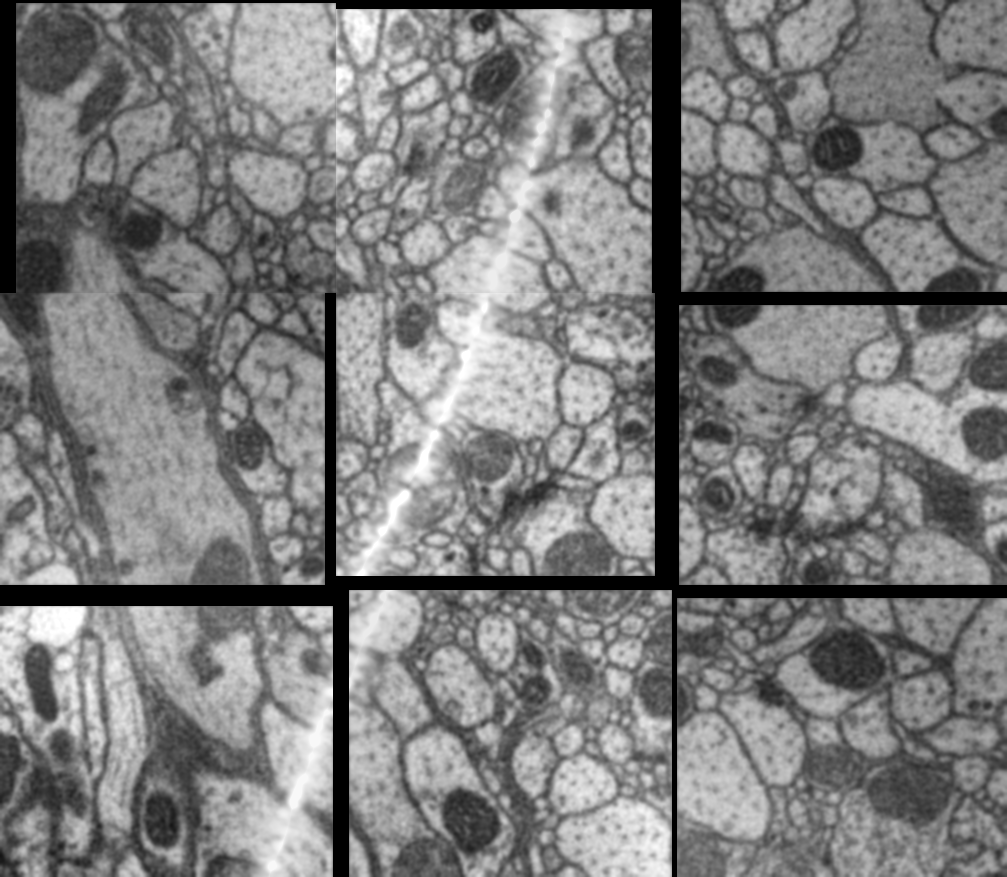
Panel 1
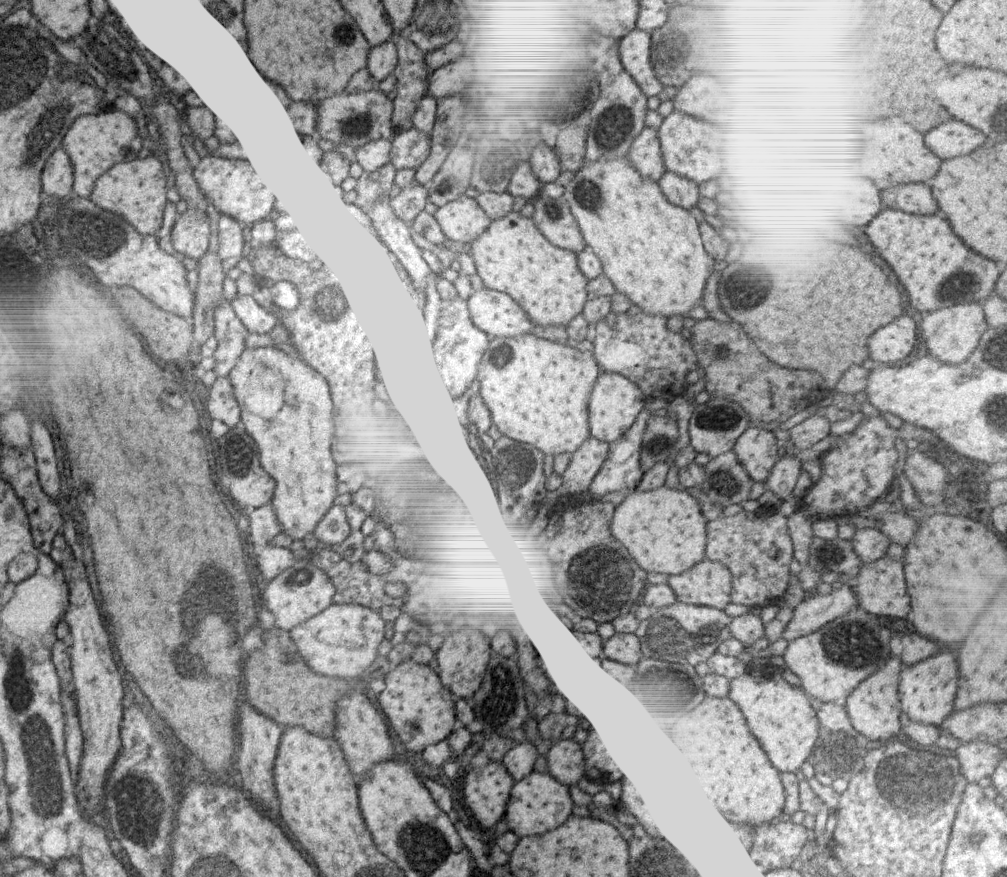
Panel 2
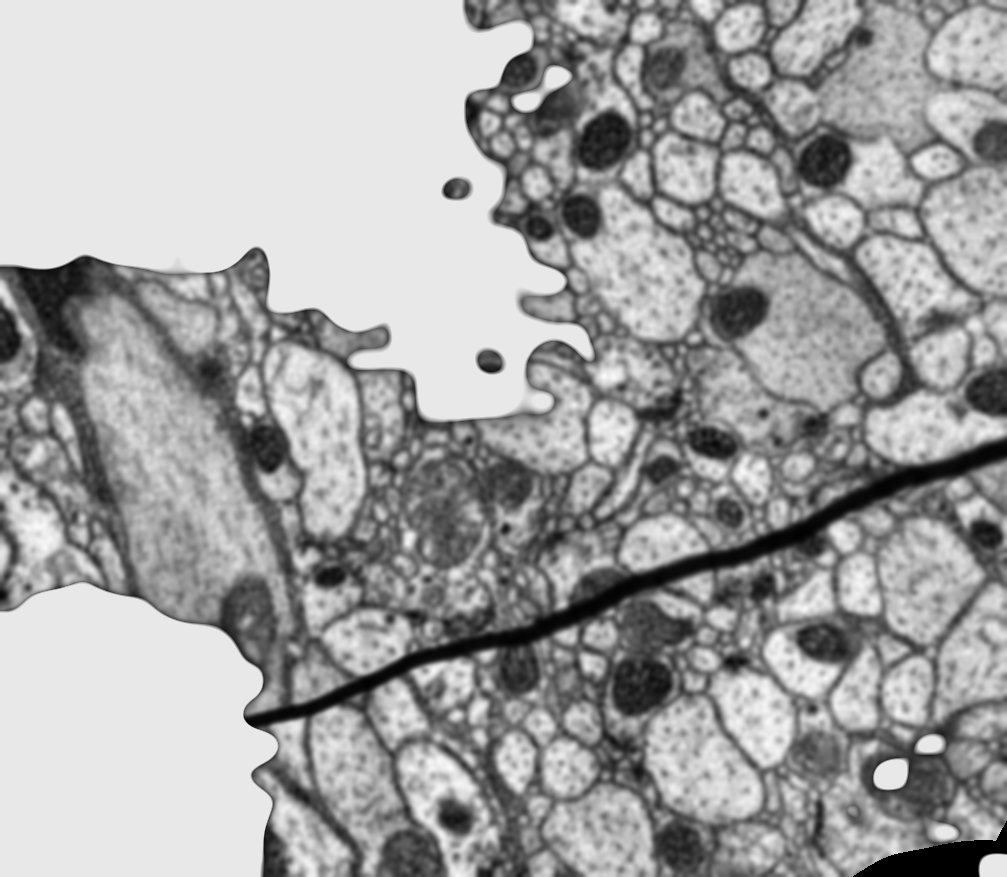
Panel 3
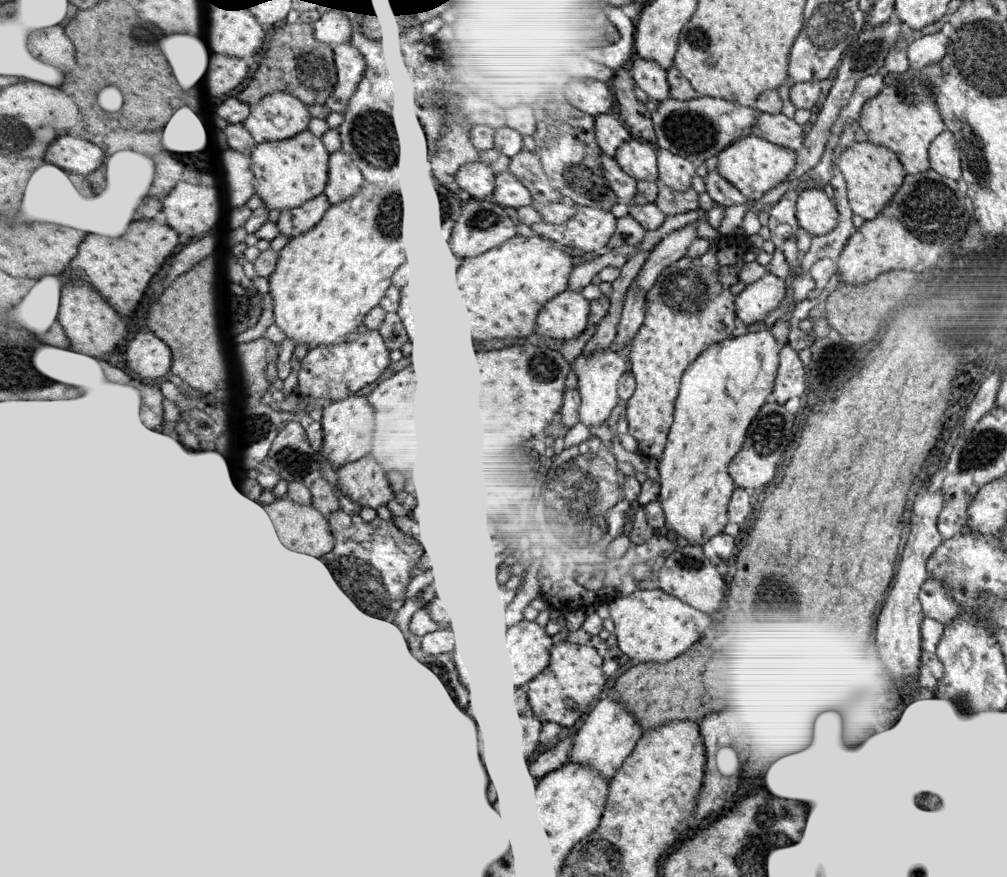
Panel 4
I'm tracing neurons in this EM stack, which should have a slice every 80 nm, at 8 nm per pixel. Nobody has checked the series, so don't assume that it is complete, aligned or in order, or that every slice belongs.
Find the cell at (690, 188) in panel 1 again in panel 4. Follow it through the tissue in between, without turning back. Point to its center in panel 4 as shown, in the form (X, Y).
(293, 223)

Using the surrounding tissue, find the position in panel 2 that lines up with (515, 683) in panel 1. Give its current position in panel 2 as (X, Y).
(474, 701)

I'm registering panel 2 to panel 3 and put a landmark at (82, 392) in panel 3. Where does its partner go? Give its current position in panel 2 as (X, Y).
(57, 398)

